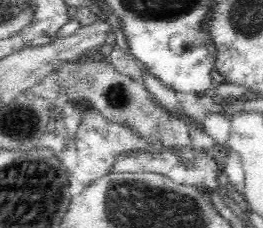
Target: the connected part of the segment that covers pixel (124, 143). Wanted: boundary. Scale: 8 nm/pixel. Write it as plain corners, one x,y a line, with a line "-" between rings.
89,110
85,119
82,120
78,127
78,135
74,137
74,148
78,151
78,167
74,169
74,177
80,183
80,187
88,187
90,181
108,174
107,169
114,164
116,155
122,155
123,151
134,148
134,150
150,150
152,152
160,152
164,150
163,145
159,143
150,143
147,139
138,137
133,131
128,130
116,123
108,122
105,117
98,113
93,113

